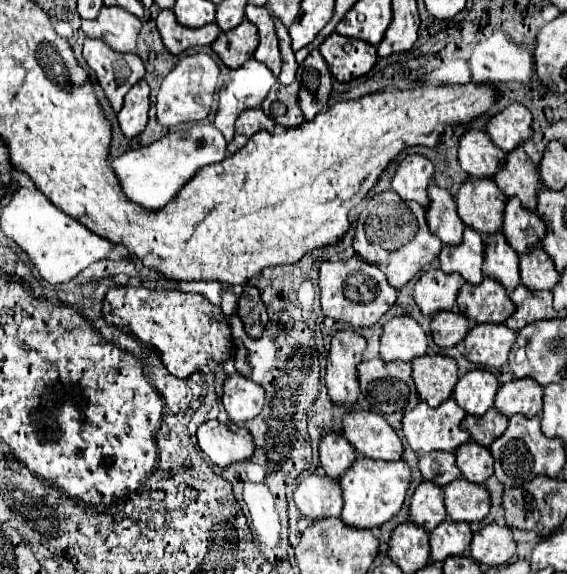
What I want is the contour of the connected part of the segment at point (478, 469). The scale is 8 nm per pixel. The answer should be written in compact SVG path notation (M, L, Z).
M467 441L457 451L457 467L461 469L463 477L473 483L485 483L493 475L493 457L487 447Z

